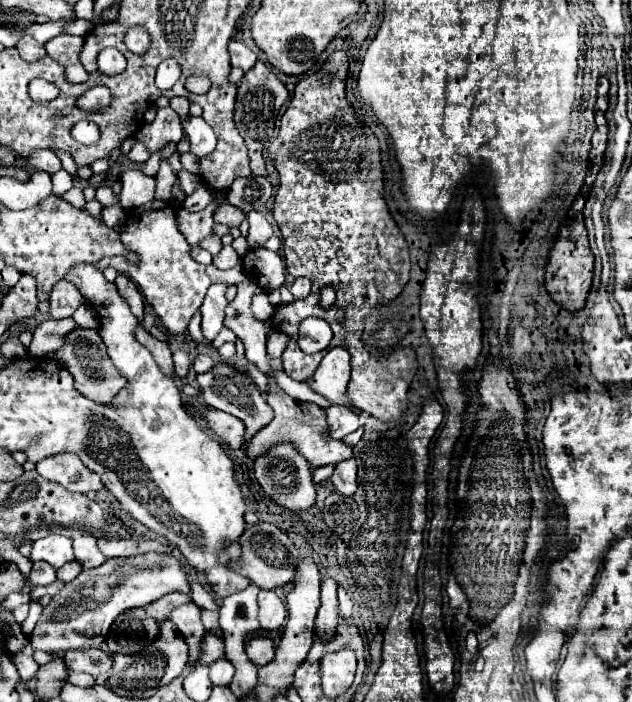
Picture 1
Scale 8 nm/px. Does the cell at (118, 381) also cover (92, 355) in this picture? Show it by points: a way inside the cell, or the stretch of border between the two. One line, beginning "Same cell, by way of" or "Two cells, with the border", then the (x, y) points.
Same cell, by way of (106, 368)

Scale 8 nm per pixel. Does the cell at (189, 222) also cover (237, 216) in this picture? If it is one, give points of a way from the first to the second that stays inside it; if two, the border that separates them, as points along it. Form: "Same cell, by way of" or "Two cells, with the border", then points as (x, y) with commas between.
Two cells, with the border (215, 224), (213, 220), (213, 214), (221, 202)

